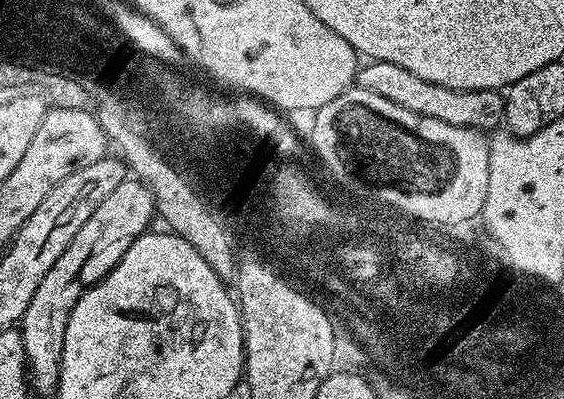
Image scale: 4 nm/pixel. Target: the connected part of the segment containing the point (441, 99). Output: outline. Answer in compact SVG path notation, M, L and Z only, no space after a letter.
M383 60L363 63L358 69L356 84L364 90L372 90L372 94L380 94L380 98L388 98L388 102L396 102L396 106L404 106L404 110L412 110L428 118L440 118L440 122L448 122L452 126L494 130L503 123L506 115L506 98L501 91L452 90L448 86L436 86L436 82L416 78L416 74L412 74L412 70L404 70L404 66Z

